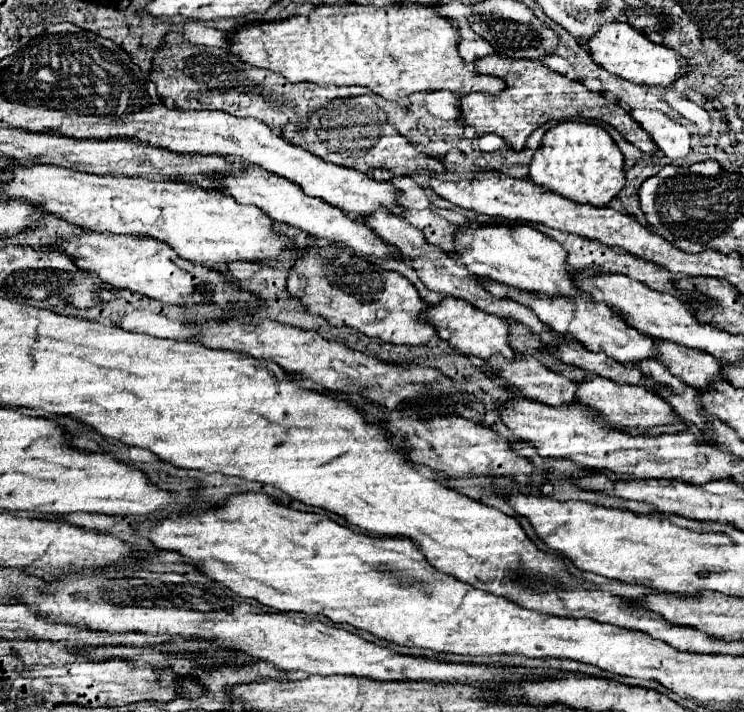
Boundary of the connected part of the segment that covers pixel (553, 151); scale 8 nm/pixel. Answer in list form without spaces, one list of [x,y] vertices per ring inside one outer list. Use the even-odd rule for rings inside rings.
[[[565,121],[551,127],[529,165],[529,179],[561,197],[593,207],[607,207],[625,185],[623,153],[611,135],[593,123]]]

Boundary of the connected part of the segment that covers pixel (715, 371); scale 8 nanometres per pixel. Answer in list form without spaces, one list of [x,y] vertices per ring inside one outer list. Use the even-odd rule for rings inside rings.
[[[671,341],[657,343],[655,359],[659,359],[685,385],[691,385],[699,391],[709,387],[709,377],[719,375],[719,361],[713,355],[697,349],[687,349]]]

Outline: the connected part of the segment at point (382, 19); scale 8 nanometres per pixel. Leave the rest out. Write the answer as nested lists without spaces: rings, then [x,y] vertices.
[[[319,5],[309,15],[293,15],[273,23],[249,23],[237,29],[229,39],[229,51],[253,67],[281,73],[289,83],[317,83],[317,85],[363,85],[375,95],[397,101],[417,91],[453,91],[465,95],[469,91],[499,93],[503,81],[489,75],[475,75],[457,53],[457,29],[449,19],[441,17],[429,5]]]

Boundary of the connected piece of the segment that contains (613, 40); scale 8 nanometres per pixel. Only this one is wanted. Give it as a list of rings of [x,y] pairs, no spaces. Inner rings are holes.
[[[619,21],[601,25],[599,31],[593,37],[589,37],[585,47],[587,47],[591,59],[599,67],[603,67],[609,73],[619,75],[627,81],[633,81],[633,83],[669,87],[677,77],[681,77],[685,73],[685,65],[687,65],[687,61],[677,51],[649,41],[645,33],[633,29],[629,23],[619,23]]]

